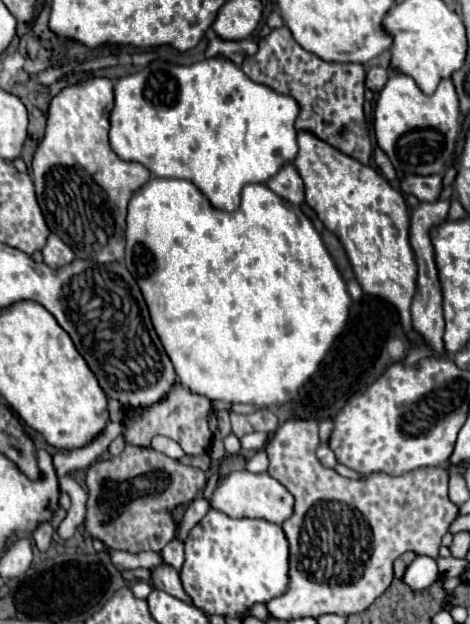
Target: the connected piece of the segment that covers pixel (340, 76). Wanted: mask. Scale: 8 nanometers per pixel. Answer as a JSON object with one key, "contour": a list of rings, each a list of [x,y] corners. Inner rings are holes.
{"contour":[[[287,26],[271,30],[269,36],[259,40],[259,50],[251,58],[245,58],[241,70],[251,76],[253,82],[265,84],[281,94],[289,94],[299,104],[297,130],[311,130],[317,138],[325,140],[339,152],[369,164],[373,146],[369,128],[363,114],[363,80],[365,68],[361,64],[325,62],[319,56],[303,50],[291,36]]]}

